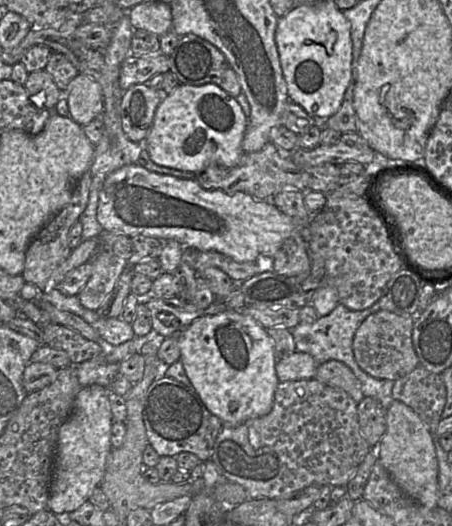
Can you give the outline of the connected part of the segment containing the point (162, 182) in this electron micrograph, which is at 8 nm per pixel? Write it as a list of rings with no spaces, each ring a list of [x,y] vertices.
[[[139,164],[125,165],[110,173],[99,192],[99,203],[97,208],[97,220],[105,231],[121,233],[129,237],[135,235],[144,235],[154,237],[160,240],[175,240],[183,247],[196,248],[202,251],[216,251],[232,258],[236,262],[255,262],[260,256],[273,258],[283,242],[296,233],[304,234],[306,227],[299,227],[298,224],[288,215],[281,212],[271,200],[259,200],[244,192],[226,193],[221,190],[204,189],[196,179],[182,179],[172,175],[159,174],[151,172]]]

